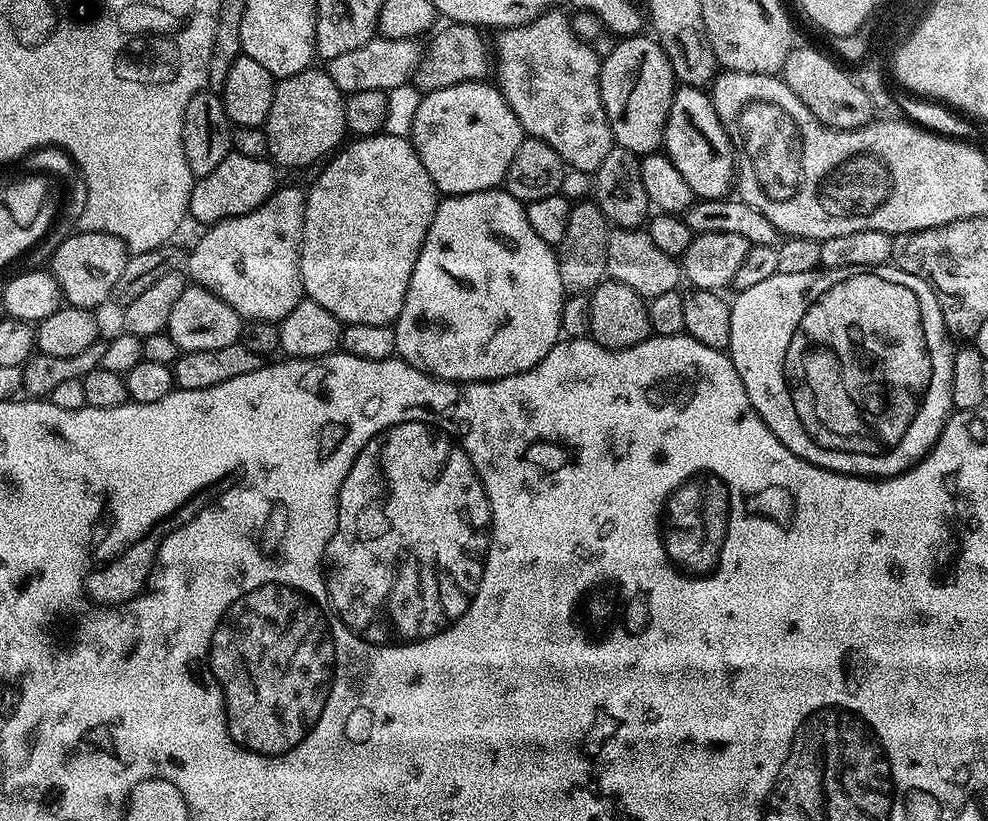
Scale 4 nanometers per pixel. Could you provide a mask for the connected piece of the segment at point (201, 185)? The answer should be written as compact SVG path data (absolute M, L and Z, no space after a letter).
M233 150L226 158L222 158L222 162L218 162L218 166L214 166L214 170L210 170L210 174L199 177L193 183L188 216L203 226L211 226L219 224L221 220L250 214L267 202L277 187L277 169L267 159L246 158L246 154L238 154Z

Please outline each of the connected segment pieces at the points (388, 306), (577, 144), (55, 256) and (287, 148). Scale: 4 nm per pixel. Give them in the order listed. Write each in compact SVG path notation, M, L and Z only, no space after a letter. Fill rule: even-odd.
M377 134L351 142L352 145L341 147L319 169L320 173L315 173L304 197L304 225L300 235L304 295L318 302L318 306L326 306L344 324L395 325L402 302L406 302L414 262L418 262L422 242L426 242L430 222L434 222L438 193L411 139Z
M555 10L543 12L537 20L520 28L497 31L495 36L494 80L525 133L533 140L541 140L550 145L569 169L595 173L596 168L602 166L602 158L606 158L606 154L610 154L614 146L612 131L600 97L601 57L596 56L592 49L595 47L579 40L572 33L571 19Z
M76 230L53 250L50 271L58 282L61 297L71 307L96 310L99 304L109 303L111 290L129 257L128 247L114 234Z
M313 66L293 76L283 77L277 83L270 114L262 125L264 133L268 135L268 156L277 165L307 170L312 168L311 164L319 165L325 158L331 157L345 143L344 136L348 132L344 98L345 93L334 86L329 73L323 67L320 69L319 66Z

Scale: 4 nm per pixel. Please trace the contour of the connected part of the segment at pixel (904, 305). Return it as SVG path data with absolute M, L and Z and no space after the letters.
M891 263L878 266L846 266L845 268L824 268L806 274L774 273L763 282L750 286L750 290L736 292L731 301L730 342L726 349L732 358L734 370L738 370L738 378L742 378L742 386L746 386L746 394L754 406L754 410L766 422L766 426L786 450L798 454L811 464L817 464L831 472L841 472L847 476L866 476L883 478L896 476L913 468L923 456L936 444L942 434L945 419L952 415L952 358L953 341L940 336L945 333L942 310L938 306L937 291L920 276L910 274L906 270Z

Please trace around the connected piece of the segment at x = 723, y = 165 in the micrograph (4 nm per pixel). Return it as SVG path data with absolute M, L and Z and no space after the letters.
M687 86L677 87L668 106L668 117L664 123L663 151L678 166L678 174L686 178L693 197L701 200L727 197L734 184L734 149L728 140L726 130L720 125L718 114L707 91Z

